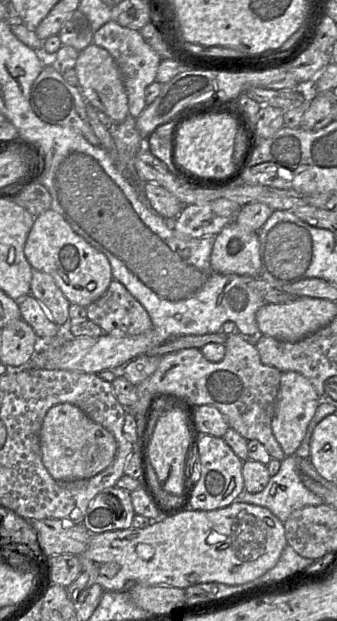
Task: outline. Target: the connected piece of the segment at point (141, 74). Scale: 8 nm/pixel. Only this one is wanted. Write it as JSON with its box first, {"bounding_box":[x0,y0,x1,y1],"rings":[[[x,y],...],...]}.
{"bounding_box":[93,20,162,118],"rings":[[[113,20],[94,33],[93,43],[107,50],[114,58],[127,93],[129,115],[133,118],[139,117],[146,108],[146,88],[156,80],[157,70],[162,61],[161,57],[146,43],[139,31],[122,27]]]}

